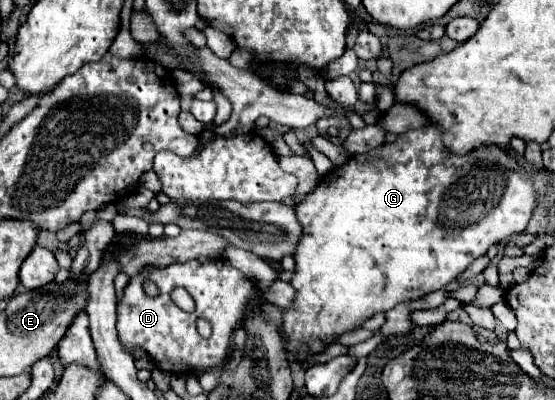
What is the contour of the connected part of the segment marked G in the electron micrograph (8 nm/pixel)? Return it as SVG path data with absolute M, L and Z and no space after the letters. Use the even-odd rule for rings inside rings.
M428 125L428 127L422 127L422 129L412 129L404 135L398 135L398 139L394 143L382 143L380 147L376 147L370 155L370 159L362 159L358 161L356 157L350 157L342 167L336 167L332 169L322 181L320 185L306 195L306 199L296 207L296 215L298 215L298 221L302 223L304 227L304 235L300 239L300 245L296 247L296 253L294 253L294 261L296 261L296 271L294 271L294 277L292 277L292 287L296 289L296 299L292 303L290 309L286 309L286 315L284 315L284 327L282 331L286 333L286 337L290 339L290 349L288 349L288 359L294 357L294 349L304 343L312 349L312 353L320 353L324 347L320 345L322 341L330 341L346 331L352 331L356 327L360 327L360 323L368 317L372 317L374 313L384 313L388 309L392 309L394 305L398 303L410 303L410 301L418 301L422 299L424 295L432 293L432 291L438 291L442 287L446 287L452 279L456 279L458 275L462 275L466 271L466 267L476 261L478 257L482 257L492 245L500 243L500 241L508 241L512 235L518 235L526 229L528 221L532 219L532 213L536 209L536 187L528 175L528 171L518 163L518 159L498 147L498 145L480 145L480 149L474 149L474 151L468 151L466 155L458 155L458 153L452 153L444 147L442 143L442 135L444 131L440 129L440 125ZM428 179L436 179L436 185L426 183L424 181Z

